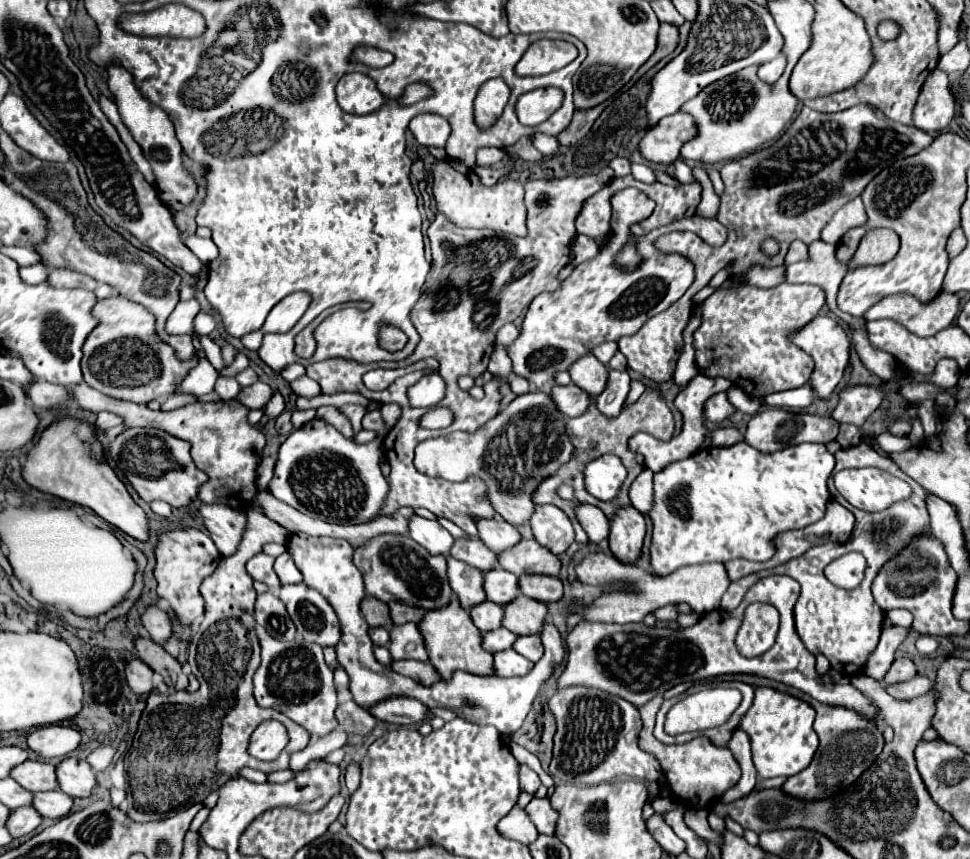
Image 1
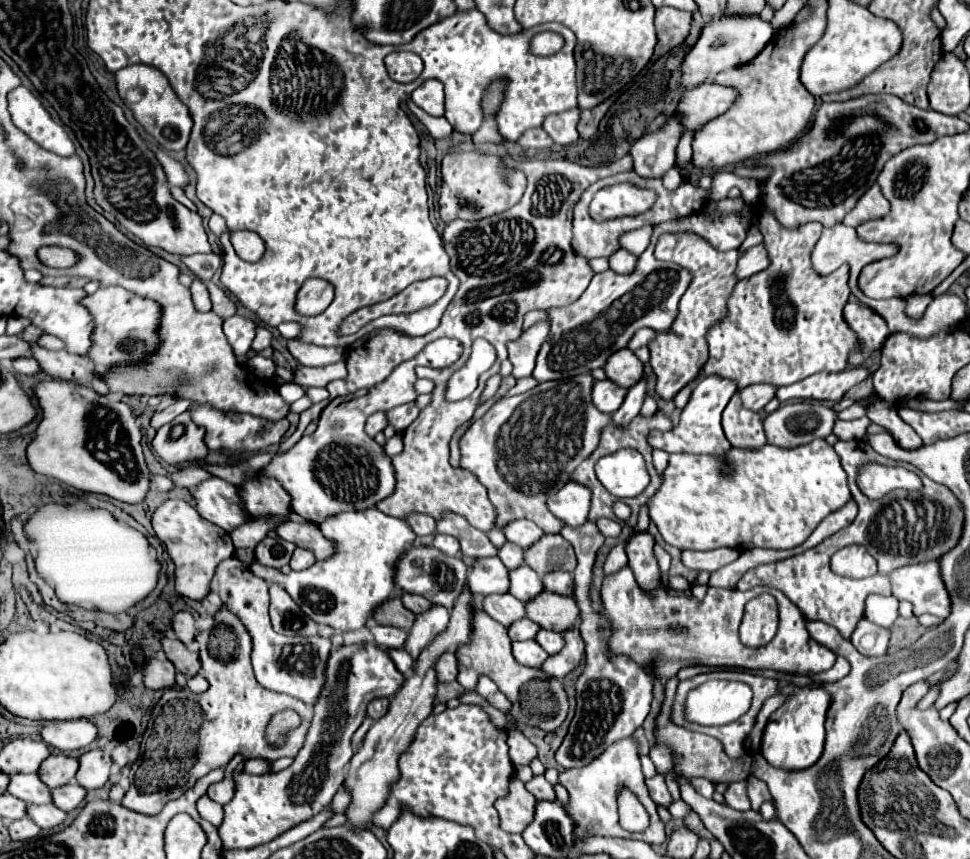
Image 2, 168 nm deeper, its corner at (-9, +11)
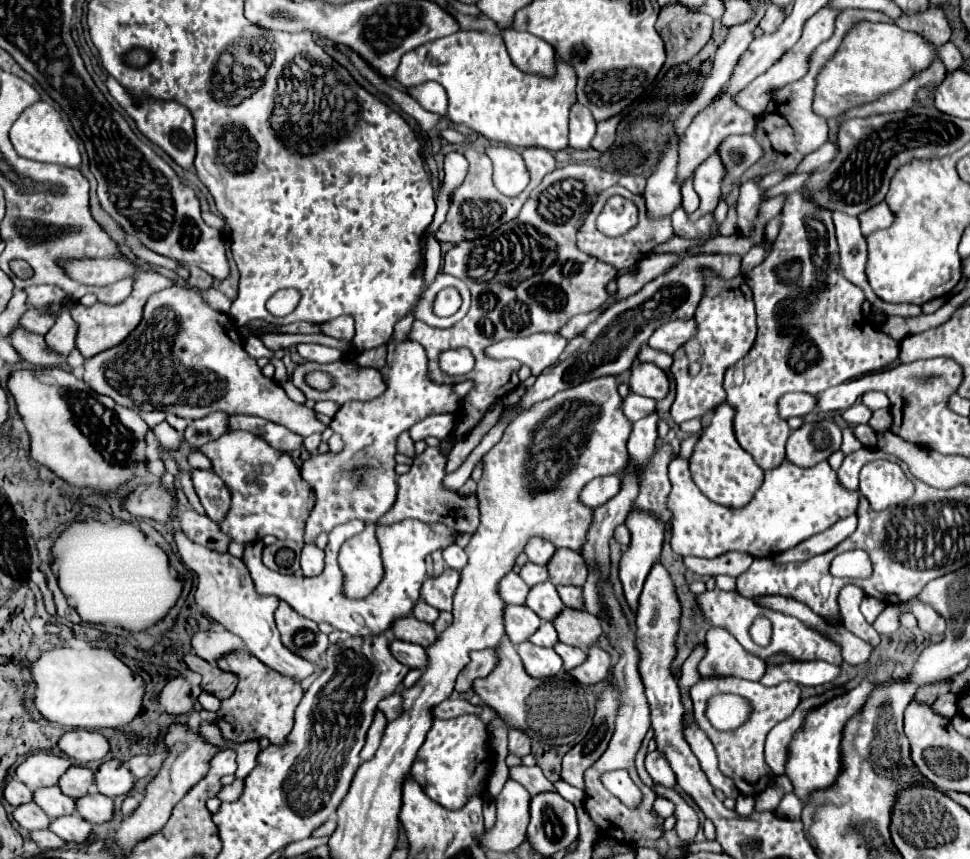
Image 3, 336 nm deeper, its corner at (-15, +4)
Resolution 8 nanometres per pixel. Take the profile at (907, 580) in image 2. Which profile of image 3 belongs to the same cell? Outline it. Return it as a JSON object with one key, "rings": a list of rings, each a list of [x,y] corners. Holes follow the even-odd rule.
{"rings":[[[912,597],[908,601],[910,605],[910,611],[914,613],[914,617],[918,619],[918,627],[924,631],[924,633],[930,633],[930,635],[944,635],[944,629],[946,629],[946,621],[940,613],[932,611],[930,605],[924,605],[918,597]]]}

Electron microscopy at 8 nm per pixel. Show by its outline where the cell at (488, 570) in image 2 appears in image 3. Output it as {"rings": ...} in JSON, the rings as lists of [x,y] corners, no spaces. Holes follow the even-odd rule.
{"rings":[[[510,571],[506,573],[502,579],[500,579],[500,585],[498,585],[498,593],[500,597],[506,601],[506,603],[512,603],[512,605],[524,605],[524,599],[528,595],[530,587],[524,585],[524,581],[518,577],[518,573]]]}

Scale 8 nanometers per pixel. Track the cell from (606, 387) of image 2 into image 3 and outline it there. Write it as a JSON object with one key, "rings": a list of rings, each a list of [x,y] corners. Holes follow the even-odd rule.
{"rings":[[[630,393],[628,397],[622,399],[620,403],[620,409],[624,411],[624,415],[628,417],[628,421],[638,421],[642,417],[646,417],[648,413],[652,413],[656,407],[654,407],[654,399],[648,399],[648,397],[642,397],[642,395],[634,395]]]}

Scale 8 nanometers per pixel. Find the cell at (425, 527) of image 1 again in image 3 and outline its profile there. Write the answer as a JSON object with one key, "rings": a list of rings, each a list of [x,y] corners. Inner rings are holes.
{"rings":[[[452,543],[448,549],[444,549],[444,561],[446,561],[446,565],[448,567],[452,567],[452,569],[456,569],[456,571],[462,571],[462,567],[466,565],[466,561],[468,561],[468,557],[466,557],[466,553],[464,553],[464,549],[462,547],[458,547],[456,543]]]}

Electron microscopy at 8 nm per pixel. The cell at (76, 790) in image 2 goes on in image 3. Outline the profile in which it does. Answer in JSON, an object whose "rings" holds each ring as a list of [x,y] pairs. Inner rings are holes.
{"rings":[[[100,793],[84,795],[76,799],[76,811],[80,817],[84,817],[90,823],[104,823],[112,817],[112,799]]]}

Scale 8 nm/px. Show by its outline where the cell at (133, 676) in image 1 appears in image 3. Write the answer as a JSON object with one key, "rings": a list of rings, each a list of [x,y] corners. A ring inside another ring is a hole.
{"rings":[[[182,677],[168,679],[168,683],[158,695],[158,701],[166,713],[172,713],[172,715],[188,713],[194,705],[194,699],[190,695],[190,683],[184,681]]]}

